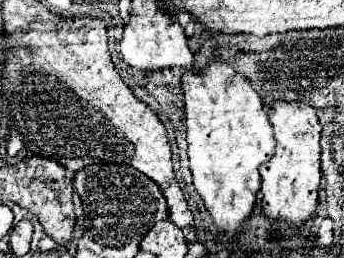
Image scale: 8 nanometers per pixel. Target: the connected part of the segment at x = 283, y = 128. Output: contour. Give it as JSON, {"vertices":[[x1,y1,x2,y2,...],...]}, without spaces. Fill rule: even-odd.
{"vertices":[[275,102,269,116,275,130,275,154,265,162,261,172,261,210,269,220,287,222,295,228,301,228,307,220,313,218,317,208,317,192,321,186,321,168,319,168,319,136,321,126,315,116,313,106,303,102]]}

